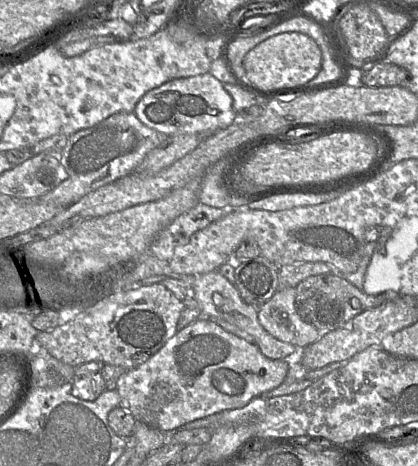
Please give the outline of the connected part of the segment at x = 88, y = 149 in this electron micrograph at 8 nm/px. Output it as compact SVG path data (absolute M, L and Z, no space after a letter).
M118 112L69 136L61 151L67 178L52 191L38 197L47 204L69 207L85 195L134 171L145 156L167 139L143 124L134 112Z

